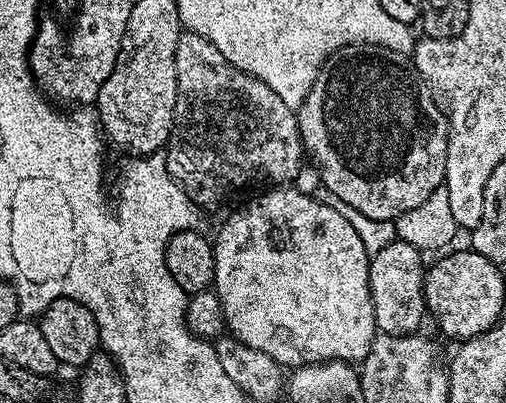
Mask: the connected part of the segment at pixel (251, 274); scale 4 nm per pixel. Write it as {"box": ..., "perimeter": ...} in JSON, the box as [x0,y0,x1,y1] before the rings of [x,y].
{"box":[213,184,377,368],"perimeter":[[[288,184],[260,193],[263,195],[252,204],[248,214],[237,215],[232,222],[227,222],[220,228],[219,235],[214,235],[215,280],[213,289],[219,295],[221,304],[225,308],[227,330],[231,337],[236,338],[241,344],[265,352],[267,356],[271,356],[285,368],[312,366],[315,362],[362,363],[363,359],[367,357],[371,341],[375,339],[377,333],[373,316],[373,300],[369,292],[370,257],[365,252],[365,244],[361,244],[361,239],[357,237],[356,230],[334,208],[326,206],[318,197],[310,198],[309,195],[294,190],[295,188],[294,185]]]}

